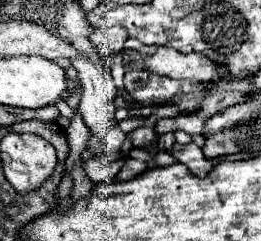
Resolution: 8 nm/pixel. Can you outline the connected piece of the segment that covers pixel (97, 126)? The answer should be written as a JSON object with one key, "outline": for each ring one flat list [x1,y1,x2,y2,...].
{"outline":[[76,58,76,60,72,60,72,66,78,70,78,78,82,82,82,96,80,96,78,112,82,114,86,126,90,128,88,150,92,154,106,154,106,150,110,150,110,148,120,148,122,142,126,140,126,134,118,128,118,122,114,118,116,86,112,82,112,74,102,66,100,58]]}

